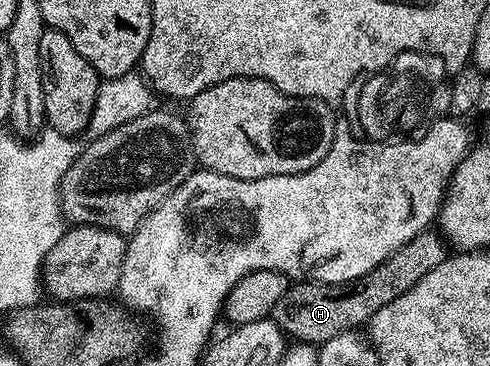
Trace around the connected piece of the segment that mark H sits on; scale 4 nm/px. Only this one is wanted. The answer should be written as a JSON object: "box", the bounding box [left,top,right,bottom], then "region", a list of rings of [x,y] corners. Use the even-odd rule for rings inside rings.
{"box":[272,230,447,345],"region":[[[436,230],[420,231],[407,245],[403,245],[391,257],[387,257],[378,267],[371,269],[363,277],[346,283],[310,283],[297,281],[290,286],[289,292],[275,305],[272,318],[280,325],[290,340],[299,343],[320,345],[339,337],[339,333],[352,331],[368,324],[383,305],[391,305],[395,297],[403,297],[419,277],[431,273],[435,265],[447,258],[446,240]]]}

